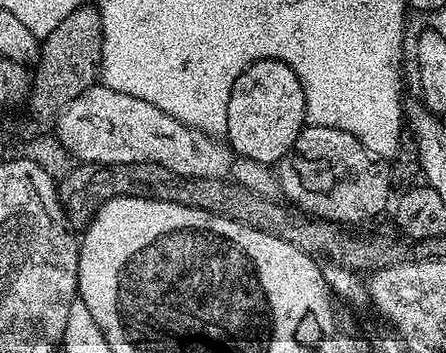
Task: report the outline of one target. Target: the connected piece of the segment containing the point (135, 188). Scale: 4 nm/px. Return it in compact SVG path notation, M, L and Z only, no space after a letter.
M76 164L73 170L58 182L60 202L64 206L64 214L73 227L83 228L91 222L100 206L115 198L134 196L135 198L153 198L170 204L182 204L186 208L198 208L202 212L210 212L214 216L222 216L226 220L234 220L234 224L246 224L246 228L254 228L258 232L266 232L270 236L278 236L278 240L286 240L286 244L294 244L302 252L312 255L317 260L336 262L357 272L375 272L387 266L396 266L400 262L409 261L410 254L403 246L403 241L395 242L392 238L363 238L360 234L351 234L351 229L343 225L326 222L322 218L311 217L291 205L280 200L263 198L250 192L245 186L236 185L235 181L222 178L191 178L178 176L178 172L170 172L170 168L162 168L162 164Z

